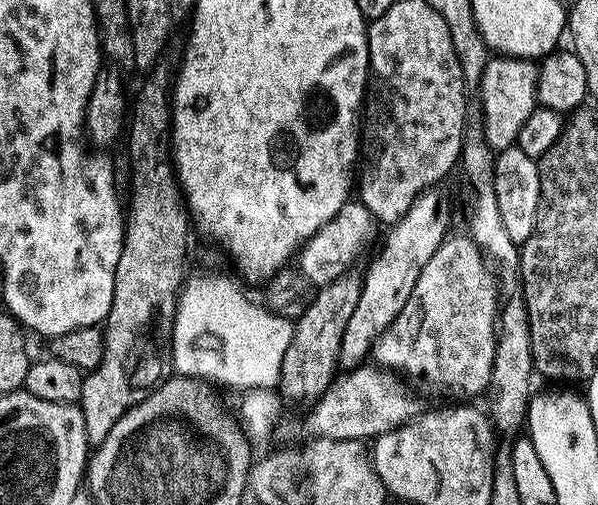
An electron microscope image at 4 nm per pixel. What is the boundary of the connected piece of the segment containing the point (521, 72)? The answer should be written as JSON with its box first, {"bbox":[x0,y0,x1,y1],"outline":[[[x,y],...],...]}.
{"bbox":[479,55,539,149],"outline":[[[511,55],[490,57],[481,74],[481,112],[479,118],[481,128],[485,131],[485,139],[494,149],[504,149],[516,144],[518,131],[523,127],[523,121],[539,106],[537,101],[537,69],[538,64],[532,59],[515,59]]]}

